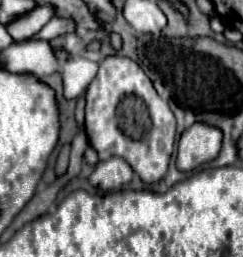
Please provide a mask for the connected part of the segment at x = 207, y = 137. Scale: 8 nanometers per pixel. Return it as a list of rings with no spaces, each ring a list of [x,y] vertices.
[[[195,123],[189,127],[177,147],[177,169],[193,171],[203,163],[213,161],[221,151],[221,131],[217,127],[209,127],[203,123]]]

